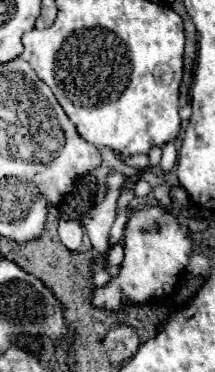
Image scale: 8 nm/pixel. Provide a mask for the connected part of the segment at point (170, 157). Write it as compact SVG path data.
M168 141L162 147L162 161L160 161L164 173L170 171L174 167L174 163L176 163L176 147L174 147L174 141Z

